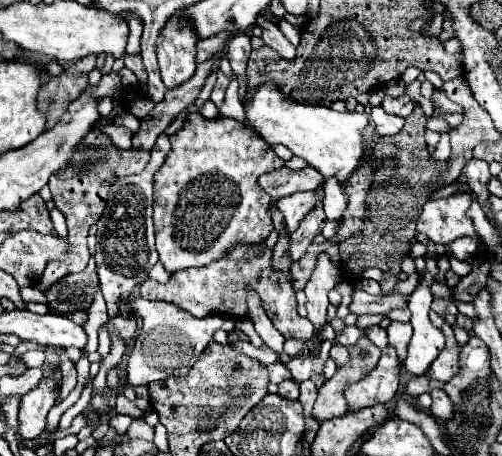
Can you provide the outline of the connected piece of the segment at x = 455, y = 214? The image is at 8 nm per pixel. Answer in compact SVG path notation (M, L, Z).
M456 193L446 199L432 199L422 207L418 217L418 233L424 233L430 241L448 245L458 237L474 237L472 219L466 215L472 203L470 193Z

